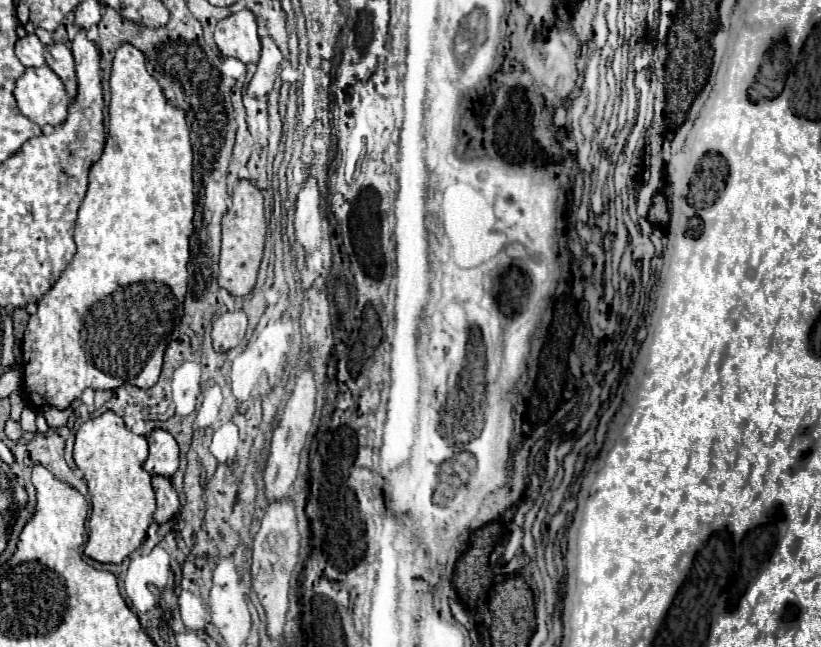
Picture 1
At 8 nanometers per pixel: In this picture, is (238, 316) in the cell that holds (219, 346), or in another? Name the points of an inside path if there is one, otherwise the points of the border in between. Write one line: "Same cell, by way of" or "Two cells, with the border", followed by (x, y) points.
Same cell, by way of (217, 343)

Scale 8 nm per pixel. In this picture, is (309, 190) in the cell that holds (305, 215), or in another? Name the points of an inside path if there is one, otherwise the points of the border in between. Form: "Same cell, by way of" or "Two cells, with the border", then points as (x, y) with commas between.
Same cell, by way of (310, 203)

